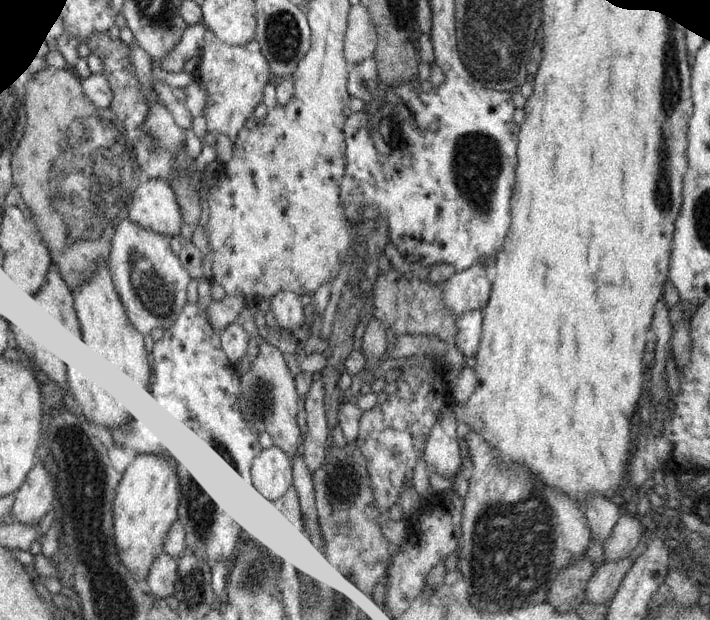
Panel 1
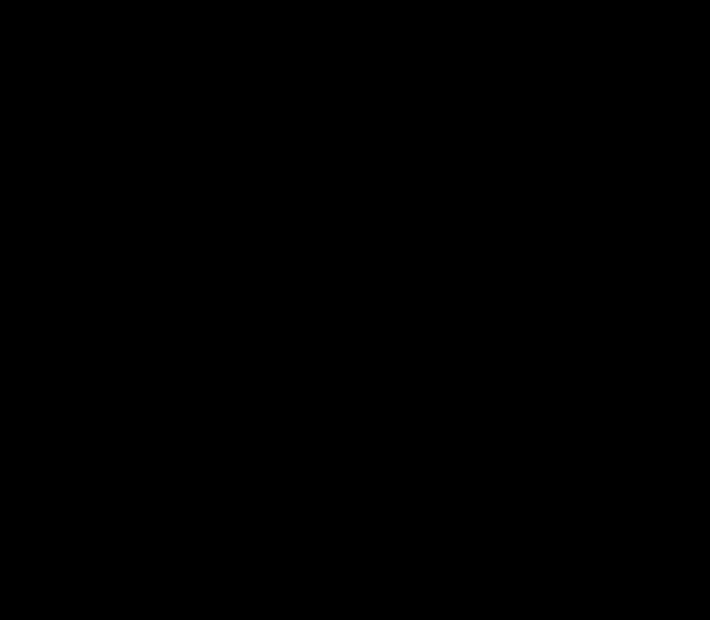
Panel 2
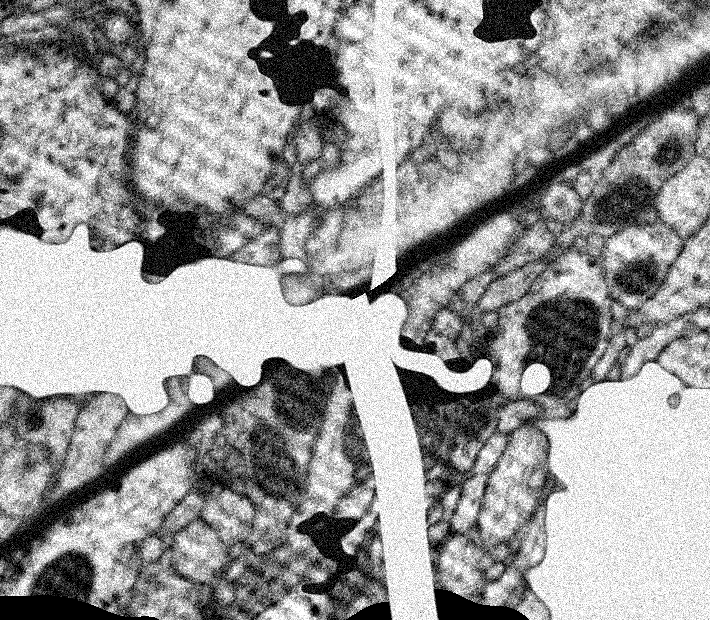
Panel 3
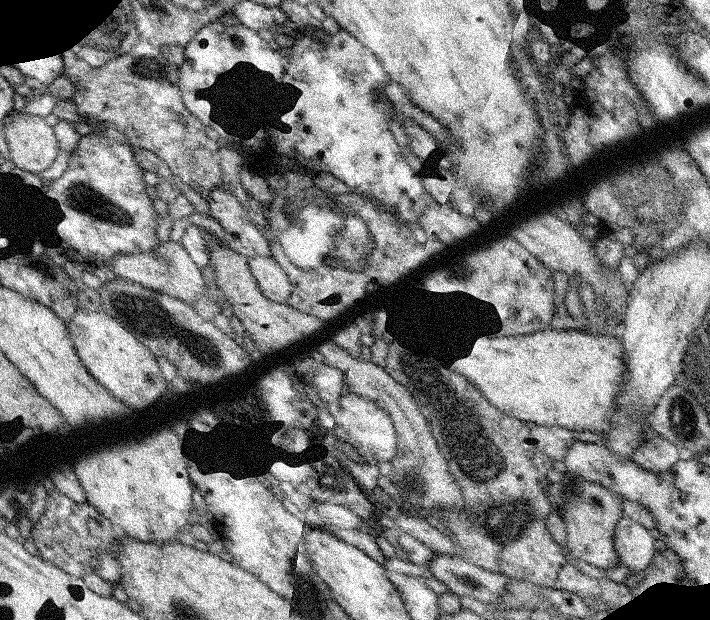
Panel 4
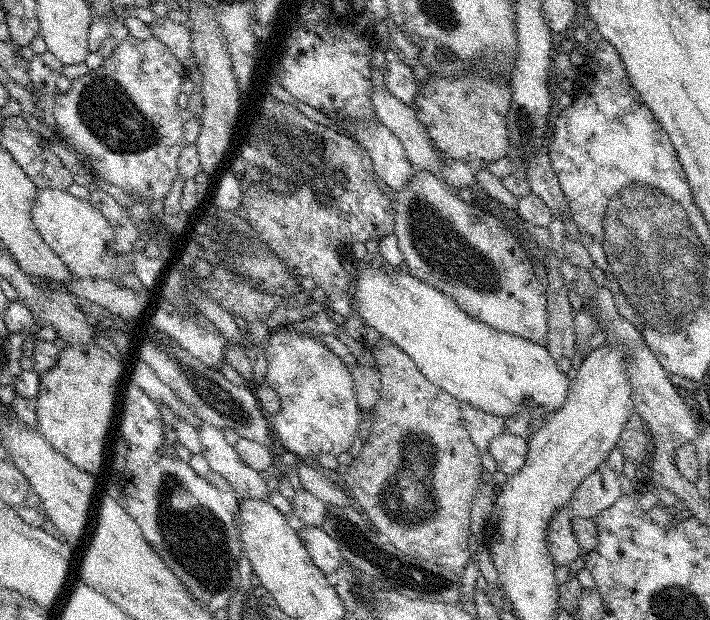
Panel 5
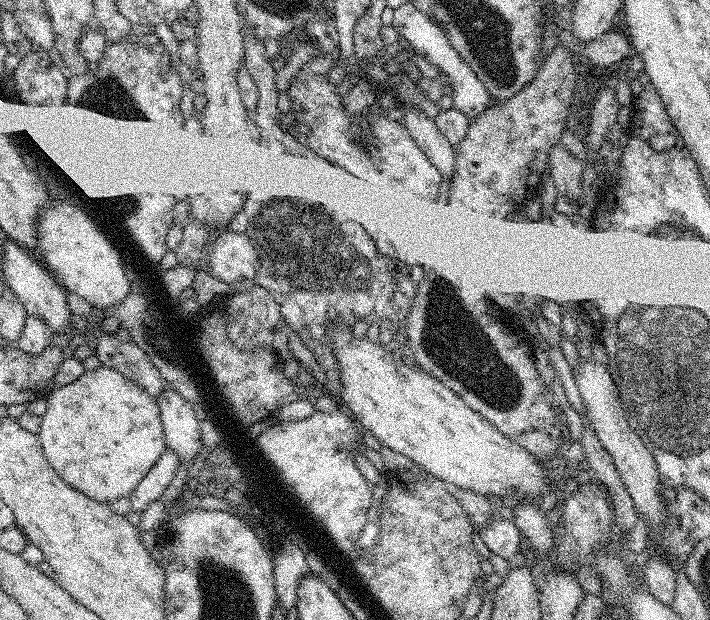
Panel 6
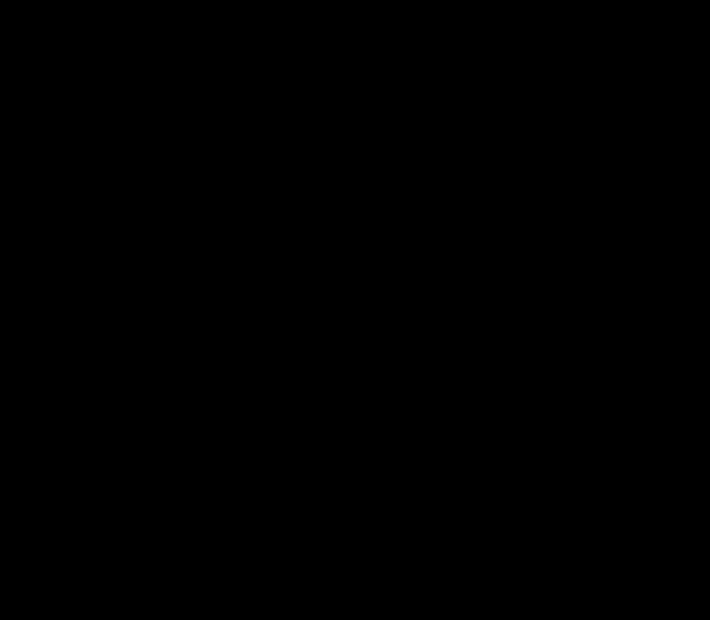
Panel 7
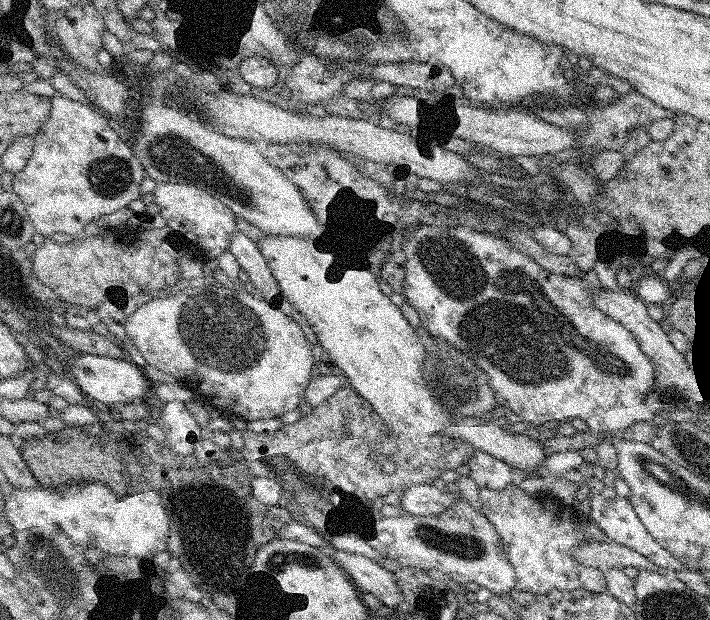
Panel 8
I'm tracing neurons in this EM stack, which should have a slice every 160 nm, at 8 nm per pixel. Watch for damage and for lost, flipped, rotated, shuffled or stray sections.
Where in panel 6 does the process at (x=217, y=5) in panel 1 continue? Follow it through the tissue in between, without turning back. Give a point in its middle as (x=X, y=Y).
(x=69, y=5)

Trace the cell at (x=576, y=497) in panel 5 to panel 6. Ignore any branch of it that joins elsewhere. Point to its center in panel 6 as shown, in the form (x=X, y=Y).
(x=593, y=607)

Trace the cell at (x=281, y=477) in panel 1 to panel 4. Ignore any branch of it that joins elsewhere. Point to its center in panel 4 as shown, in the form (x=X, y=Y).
(x=360, y=422)

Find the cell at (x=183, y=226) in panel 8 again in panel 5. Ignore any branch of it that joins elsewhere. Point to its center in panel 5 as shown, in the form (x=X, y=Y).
(x=510, y=452)

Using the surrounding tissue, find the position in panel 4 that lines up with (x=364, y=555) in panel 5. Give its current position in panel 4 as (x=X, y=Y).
(x=456, y=583)

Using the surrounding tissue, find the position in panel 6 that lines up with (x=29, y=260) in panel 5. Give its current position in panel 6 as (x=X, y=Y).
(x=58, y=294)

